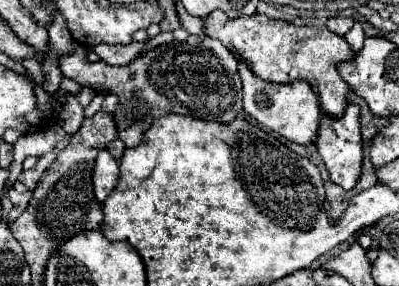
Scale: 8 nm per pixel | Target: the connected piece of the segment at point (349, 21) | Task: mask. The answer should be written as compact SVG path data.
M335 16L327 20L327 28L339 36L345 36L349 32L349 28L353 26L353 18L345 18L345 16Z

